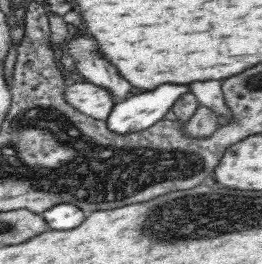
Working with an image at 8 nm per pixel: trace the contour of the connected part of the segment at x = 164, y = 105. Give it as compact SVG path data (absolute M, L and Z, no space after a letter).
M166 83L151 91L140 91L113 106L107 116L110 131L130 136L133 132L146 130L162 120L170 112L178 96L190 92L188 85Z

